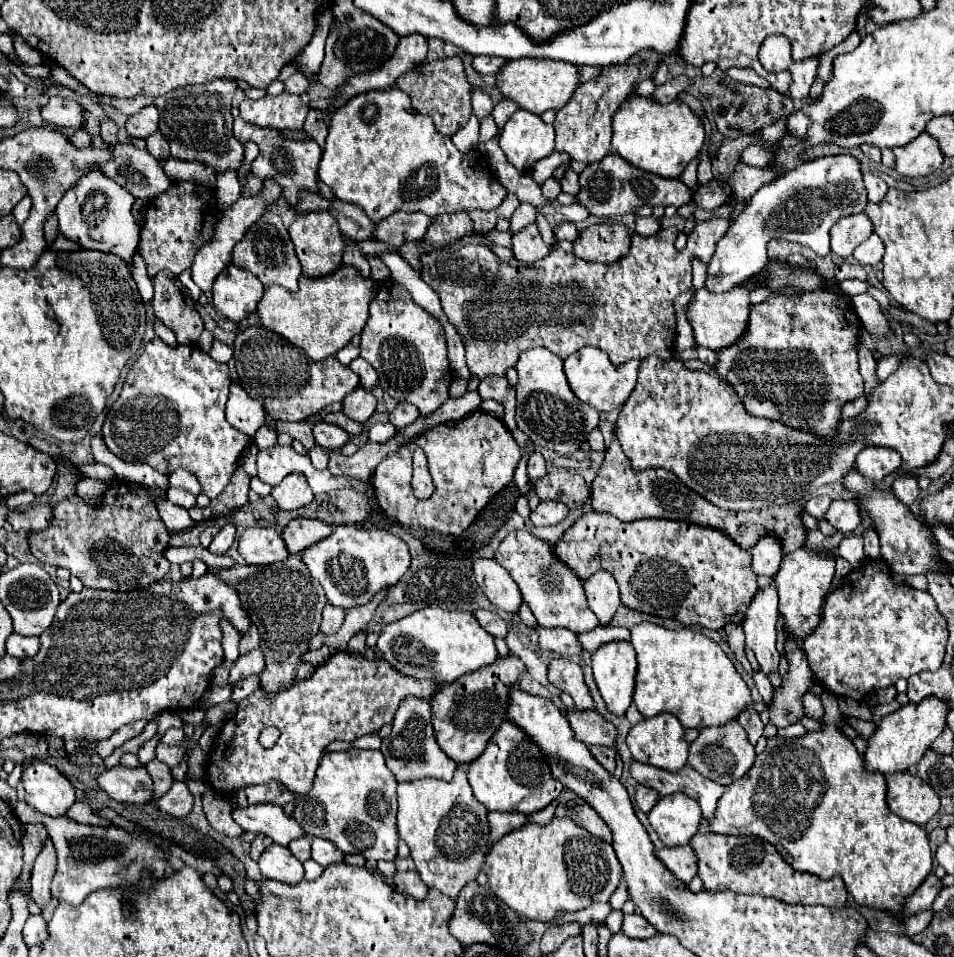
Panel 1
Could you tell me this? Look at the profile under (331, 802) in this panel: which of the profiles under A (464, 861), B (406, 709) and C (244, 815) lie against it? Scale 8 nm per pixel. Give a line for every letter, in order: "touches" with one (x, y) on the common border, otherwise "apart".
A: touches (397, 811)
B: touches (388, 766)
C: touches (299, 824)

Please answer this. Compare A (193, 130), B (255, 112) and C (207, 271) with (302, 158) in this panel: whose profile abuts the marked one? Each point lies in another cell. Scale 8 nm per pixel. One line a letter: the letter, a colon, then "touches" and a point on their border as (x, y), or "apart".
A: touches (234, 134)
B: touches (259, 125)
C: touches (277, 182)

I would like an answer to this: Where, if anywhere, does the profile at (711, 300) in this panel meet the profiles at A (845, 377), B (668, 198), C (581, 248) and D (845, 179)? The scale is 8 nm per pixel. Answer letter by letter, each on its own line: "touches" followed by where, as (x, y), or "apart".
A: touches (743, 335)
B: apart
C: apart
D: touches (723, 292)

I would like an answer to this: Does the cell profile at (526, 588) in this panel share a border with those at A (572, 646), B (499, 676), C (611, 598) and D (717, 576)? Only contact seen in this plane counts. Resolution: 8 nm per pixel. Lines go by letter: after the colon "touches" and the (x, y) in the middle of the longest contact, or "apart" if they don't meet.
A: touches (560, 627)
B: apart
C: touches (588, 604)
D: touches (565, 564)

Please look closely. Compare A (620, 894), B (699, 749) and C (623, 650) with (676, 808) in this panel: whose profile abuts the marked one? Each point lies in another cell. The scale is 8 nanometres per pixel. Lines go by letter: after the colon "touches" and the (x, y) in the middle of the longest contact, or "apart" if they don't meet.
A: apart
B: apart
C: apart

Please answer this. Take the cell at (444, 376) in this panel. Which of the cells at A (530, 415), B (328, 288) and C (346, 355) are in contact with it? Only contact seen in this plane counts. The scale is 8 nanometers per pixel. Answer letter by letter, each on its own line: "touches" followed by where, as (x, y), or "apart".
A: apart
B: touches (368, 308)
C: touches (359, 344)

